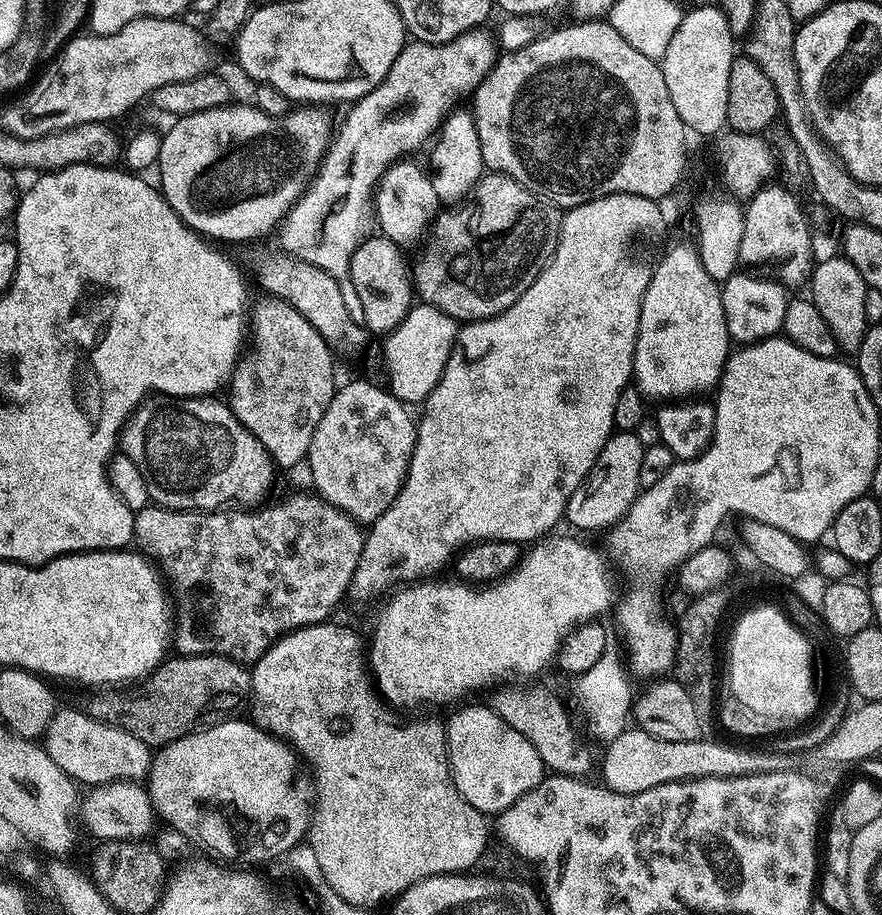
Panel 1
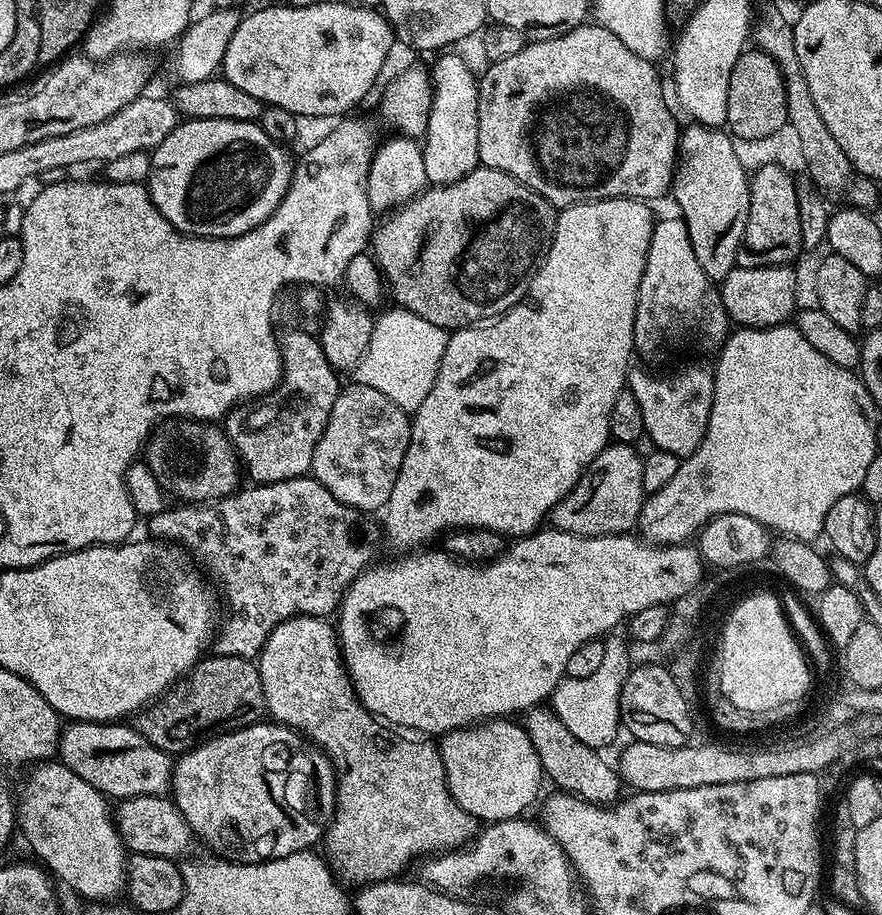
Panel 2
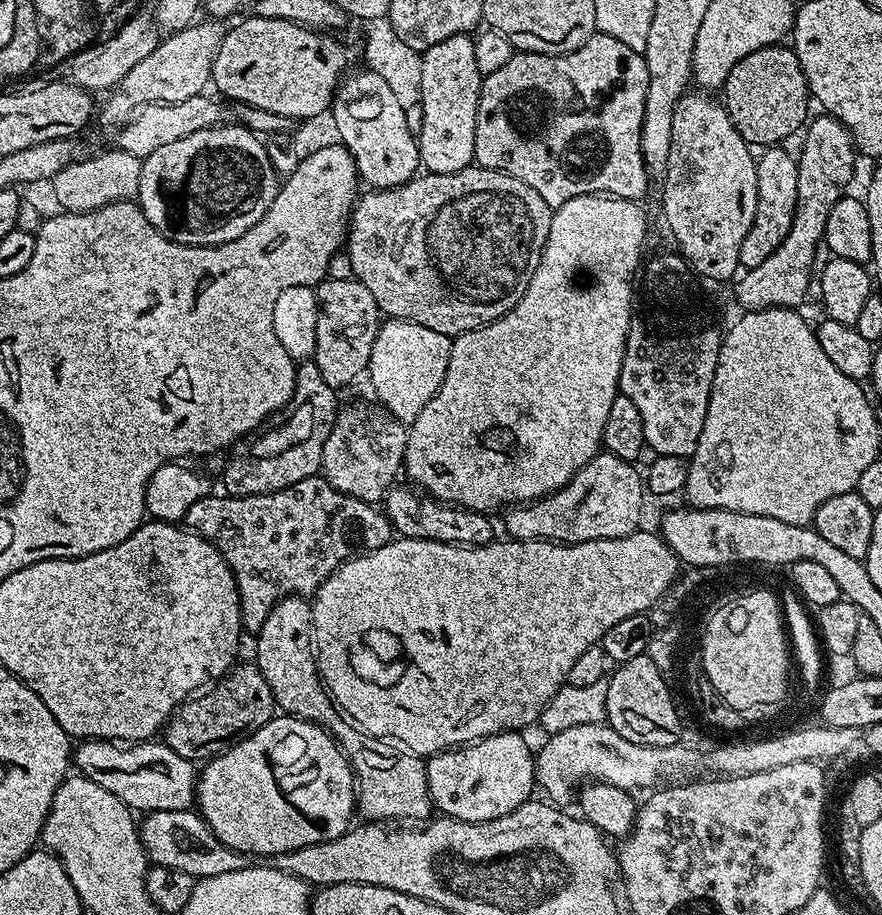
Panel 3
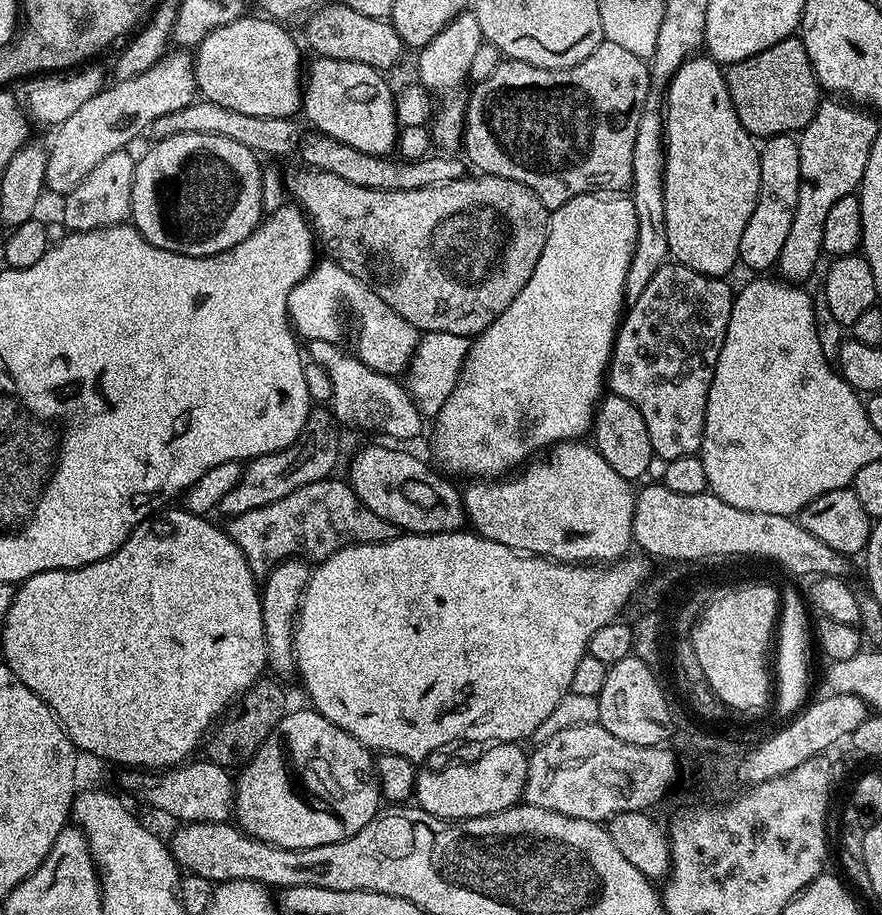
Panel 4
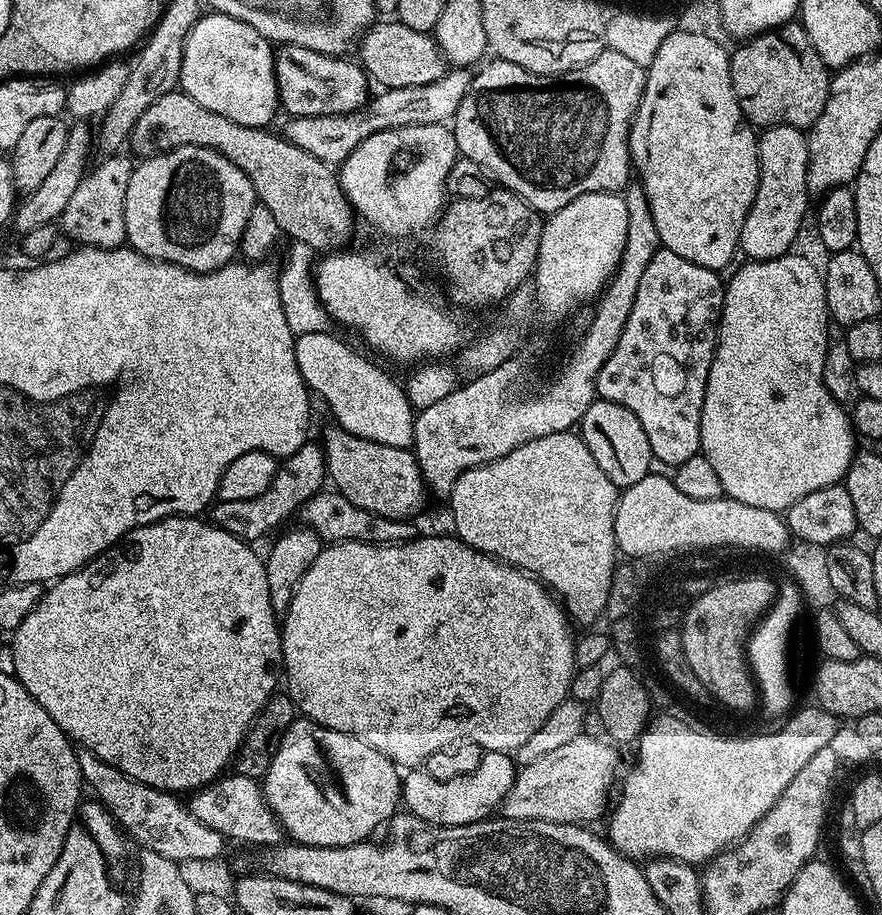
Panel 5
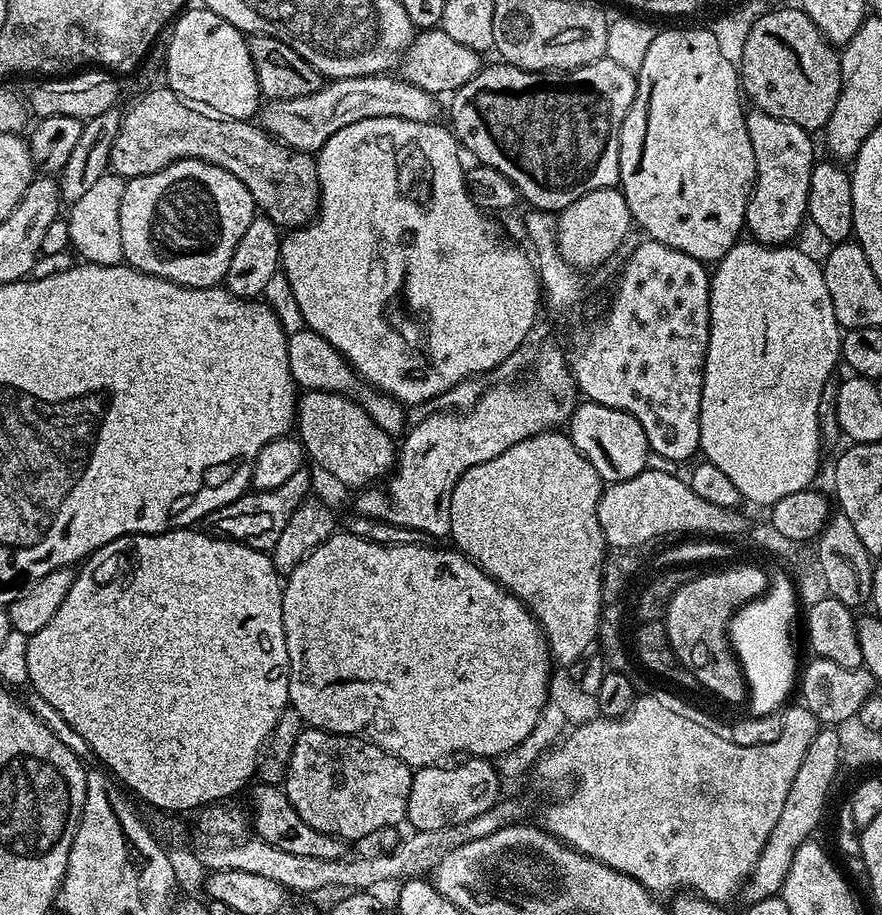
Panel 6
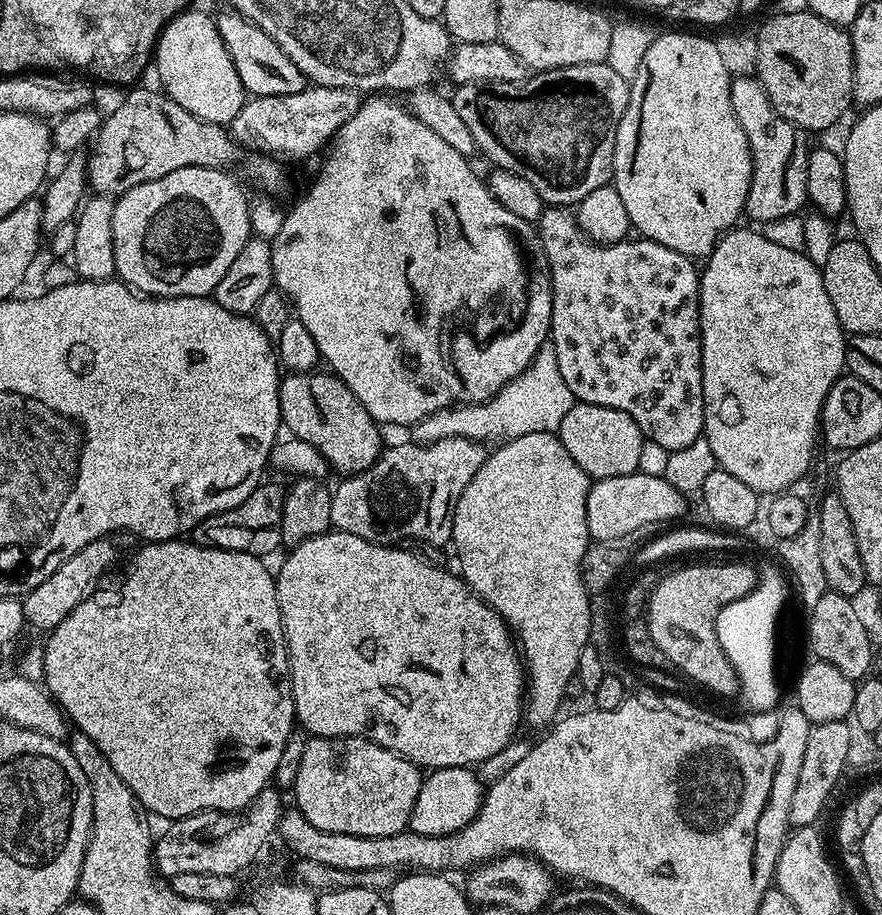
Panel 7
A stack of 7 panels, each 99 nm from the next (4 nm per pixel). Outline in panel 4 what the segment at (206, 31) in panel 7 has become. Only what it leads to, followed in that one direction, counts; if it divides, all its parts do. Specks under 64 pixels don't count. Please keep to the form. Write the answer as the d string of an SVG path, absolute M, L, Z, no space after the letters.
M245 14L240 19L214 30L195 49L196 86L199 95L218 106L226 106L226 110L238 110L238 114L295 117L302 108L300 48L296 45L295 38L284 29L287 27L283 23L256 16Z

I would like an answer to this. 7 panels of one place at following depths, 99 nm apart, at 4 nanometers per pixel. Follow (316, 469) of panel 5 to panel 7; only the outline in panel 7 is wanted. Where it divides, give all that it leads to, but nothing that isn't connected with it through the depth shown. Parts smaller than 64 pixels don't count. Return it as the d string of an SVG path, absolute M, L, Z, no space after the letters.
M261 483L260 487L255 488L250 494L250 498L246 498L246 502L242 502L238 506L234 506L225 512L219 512L216 516L207 516L201 524L197 524L190 533L190 540L193 544L202 544L206 548L225 548L231 552L245 552L251 556L261 558L267 557L267 552L272 552L276 547L281 547L282 541L282 506L284 505L285 489L279 488L276 484Z

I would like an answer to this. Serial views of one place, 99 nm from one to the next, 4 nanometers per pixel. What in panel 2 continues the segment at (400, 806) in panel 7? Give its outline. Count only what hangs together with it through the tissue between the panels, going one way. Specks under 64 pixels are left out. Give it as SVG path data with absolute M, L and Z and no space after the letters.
M261 722L249 724L246 728L237 728L235 732L221 732L197 743L196 747L183 753L172 765L172 782L170 785L170 799L176 805L182 818L190 826L190 830L201 845L213 848L217 857L237 864L263 864L265 860L277 860L295 852L311 849L321 843L322 837L328 831L328 824L336 810L336 771L327 756L315 744L302 739L299 732L286 728L275 722Z

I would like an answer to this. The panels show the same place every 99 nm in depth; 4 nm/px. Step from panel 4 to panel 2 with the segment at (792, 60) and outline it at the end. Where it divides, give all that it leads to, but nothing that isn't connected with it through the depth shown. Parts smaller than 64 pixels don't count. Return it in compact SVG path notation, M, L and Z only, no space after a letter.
M741 52L734 70L730 70L730 86L726 90L726 128L736 140L760 139L774 134L788 123L786 86L782 70L765 52Z

